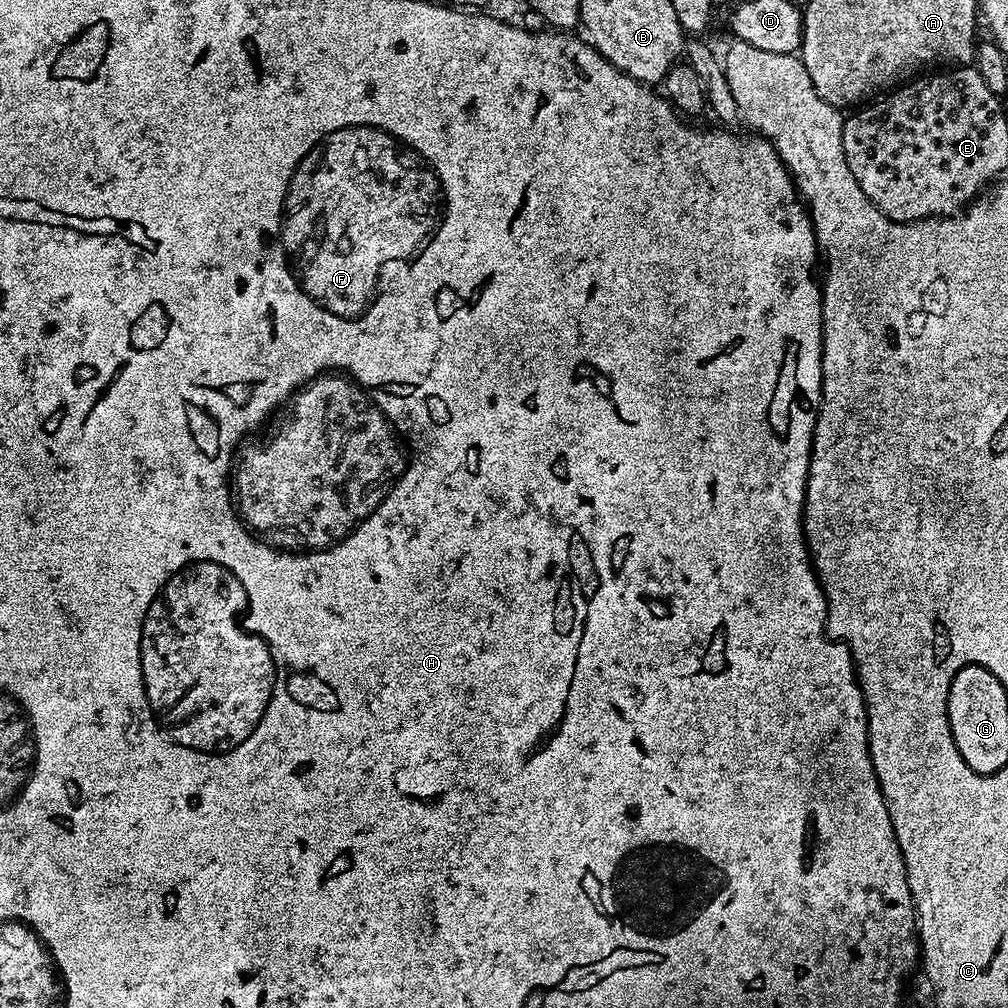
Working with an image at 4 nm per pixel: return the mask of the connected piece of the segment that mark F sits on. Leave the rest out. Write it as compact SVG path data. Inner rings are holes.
M343 128L337 132L331 132L320 143L307 152L302 162L297 166L288 183L288 192L284 195L284 214L280 226L280 242L284 245L288 257L292 275L299 282L301 290L318 306L330 310L330 314L355 318L361 316L367 310L377 295L376 283L380 280L380 271L387 264L395 260L407 261L417 255L418 249L431 237L438 227L438 221L442 215L442 193L440 191L440 179L429 168L427 162L407 144L400 143L395 136L384 132L381 128Z

